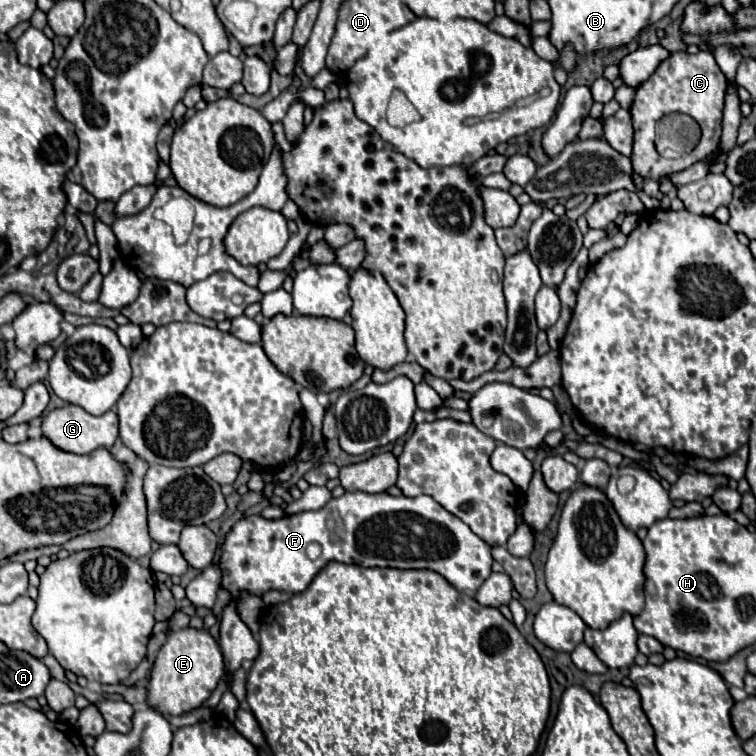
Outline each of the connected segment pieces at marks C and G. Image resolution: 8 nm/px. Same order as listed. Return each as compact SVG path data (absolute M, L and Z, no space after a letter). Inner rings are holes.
M701 50L697 54L687 54L687 52L671 52L663 64L653 72L649 80L645 80L637 92L635 100L631 104L631 120L633 120L633 152L631 152L631 162L635 172L641 178L651 178L655 182L665 182L669 176L675 172L681 172L695 164L697 160L705 158L707 154L717 150L719 136L721 136L721 118L723 118L723 98L727 90L727 78L719 70L713 54L709 50ZM671 112L681 112L689 114L699 126L701 126L701 142L687 154L677 160L663 158L655 150L655 124Z
M67 404L63 408L49 412L43 418L41 430L43 430L43 436L47 436L57 448L75 452L75 454L89 454L99 446L111 448L115 444L115 440L119 438L119 422L117 422L115 410L109 410L103 416L91 416L81 406L75 406L75 404Z

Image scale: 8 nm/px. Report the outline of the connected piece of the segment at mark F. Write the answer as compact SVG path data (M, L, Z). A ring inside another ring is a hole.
M345 492L341 498L331 498L321 510L299 512L299 514L283 516L279 520L267 520L257 514L243 516L225 534L221 556L219 556L219 568L221 568L219 586L231 594L231 602L223 608L223 616L221 616L219 646L223 650L223 656L231 672L235 672L243 660L255 660L259 654L259 642L251 634L249 626L237 614L241 592L253 596L263 596L267 590L283 590L287 594L299 594L331 560L345 564L359 564L359 566L433 570L461 592L477 592L479 586L491 576L491 564L493 564L491 546L483 542L463 520L459 520L457 516L447 512L441 504L437 504L431 496L409 498L409 496L391 496L391 494Z

